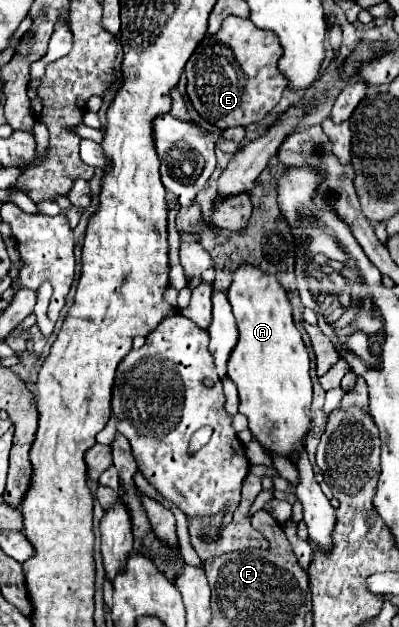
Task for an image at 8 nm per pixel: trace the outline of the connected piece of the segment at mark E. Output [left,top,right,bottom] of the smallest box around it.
[186,16,288,130]

